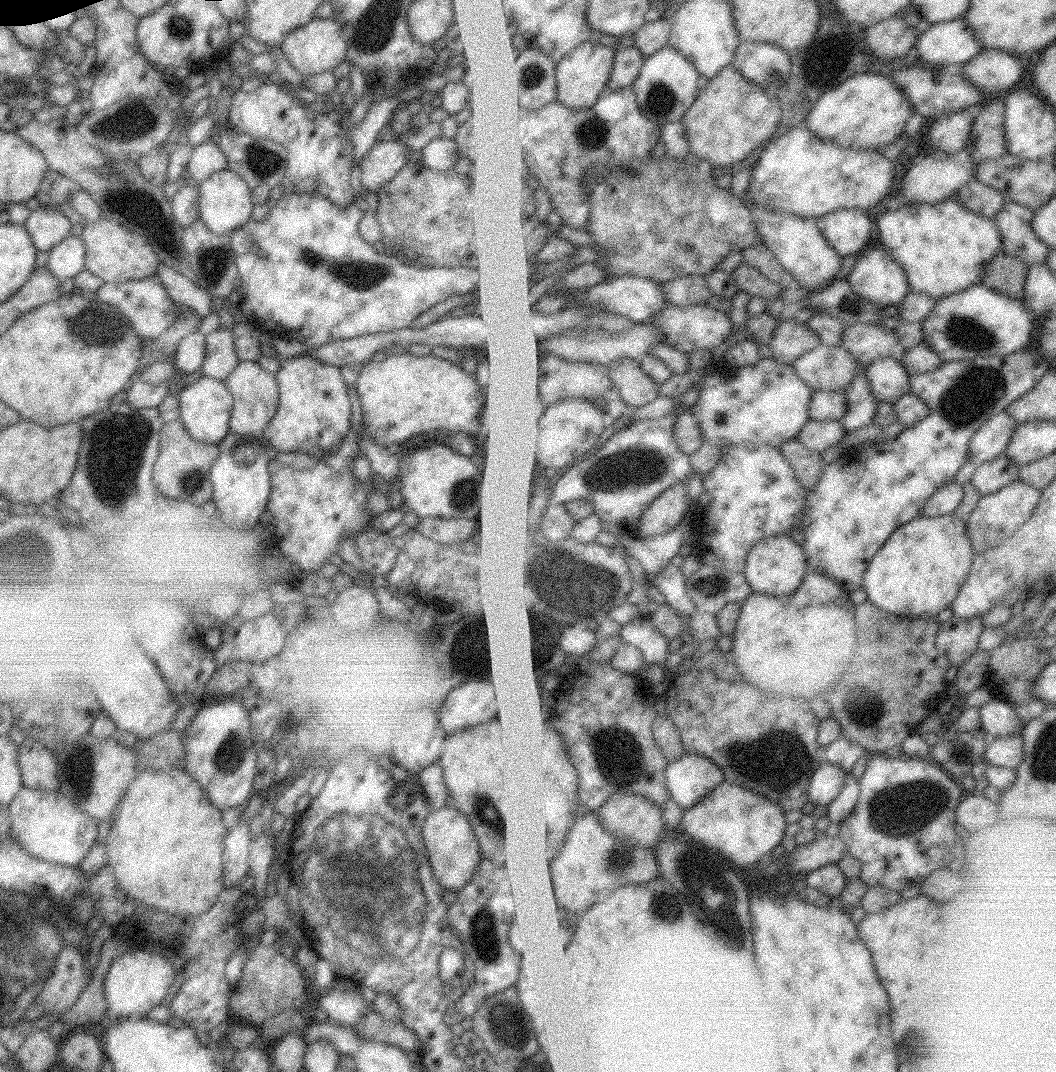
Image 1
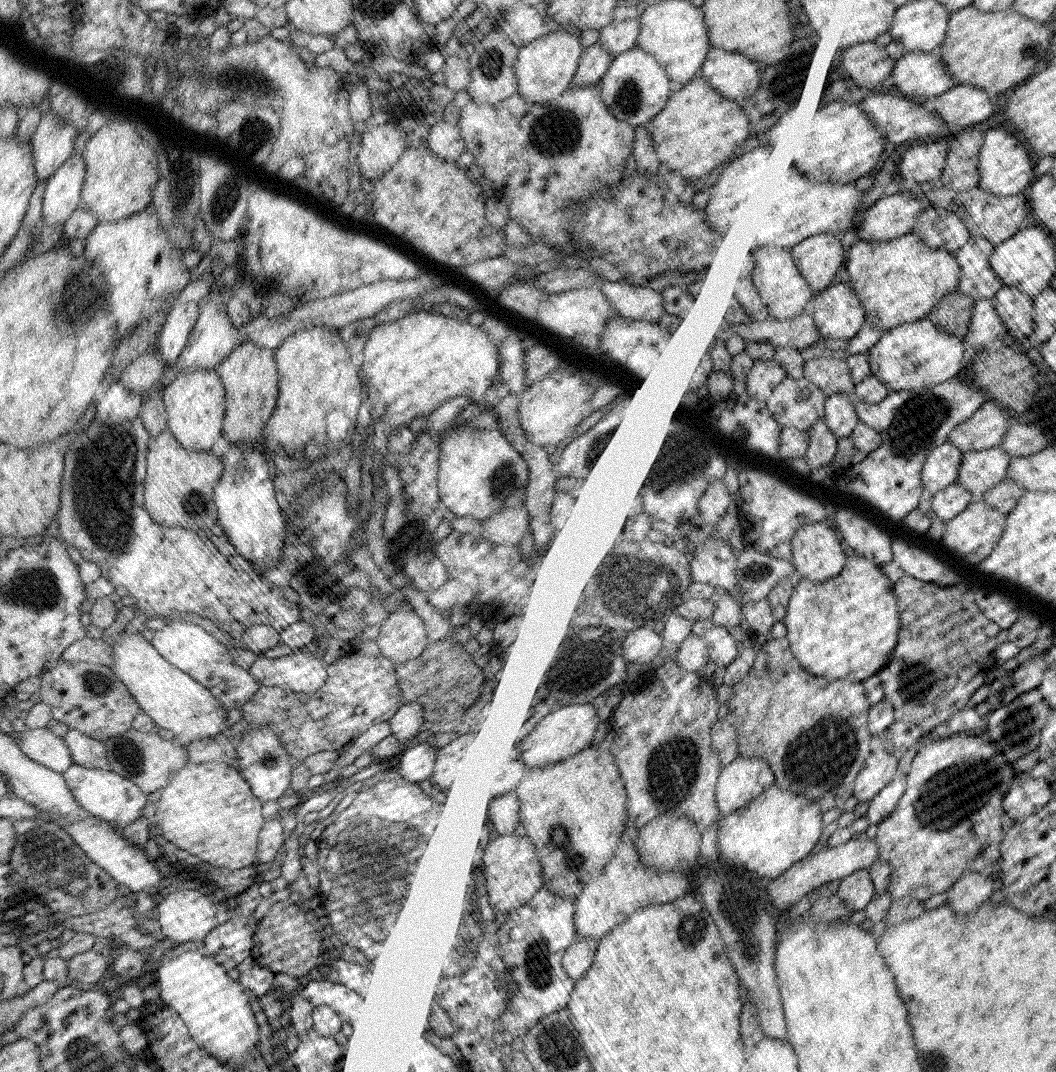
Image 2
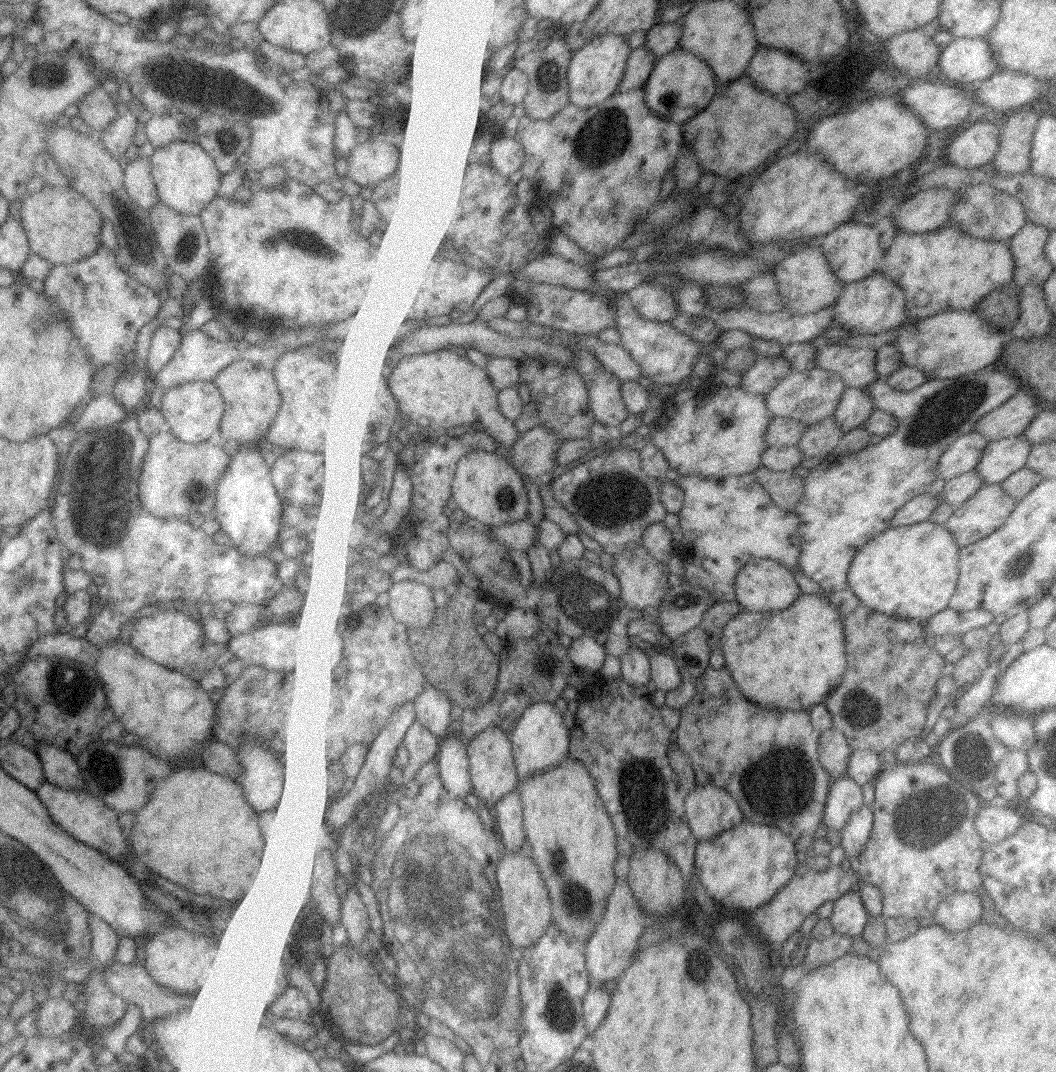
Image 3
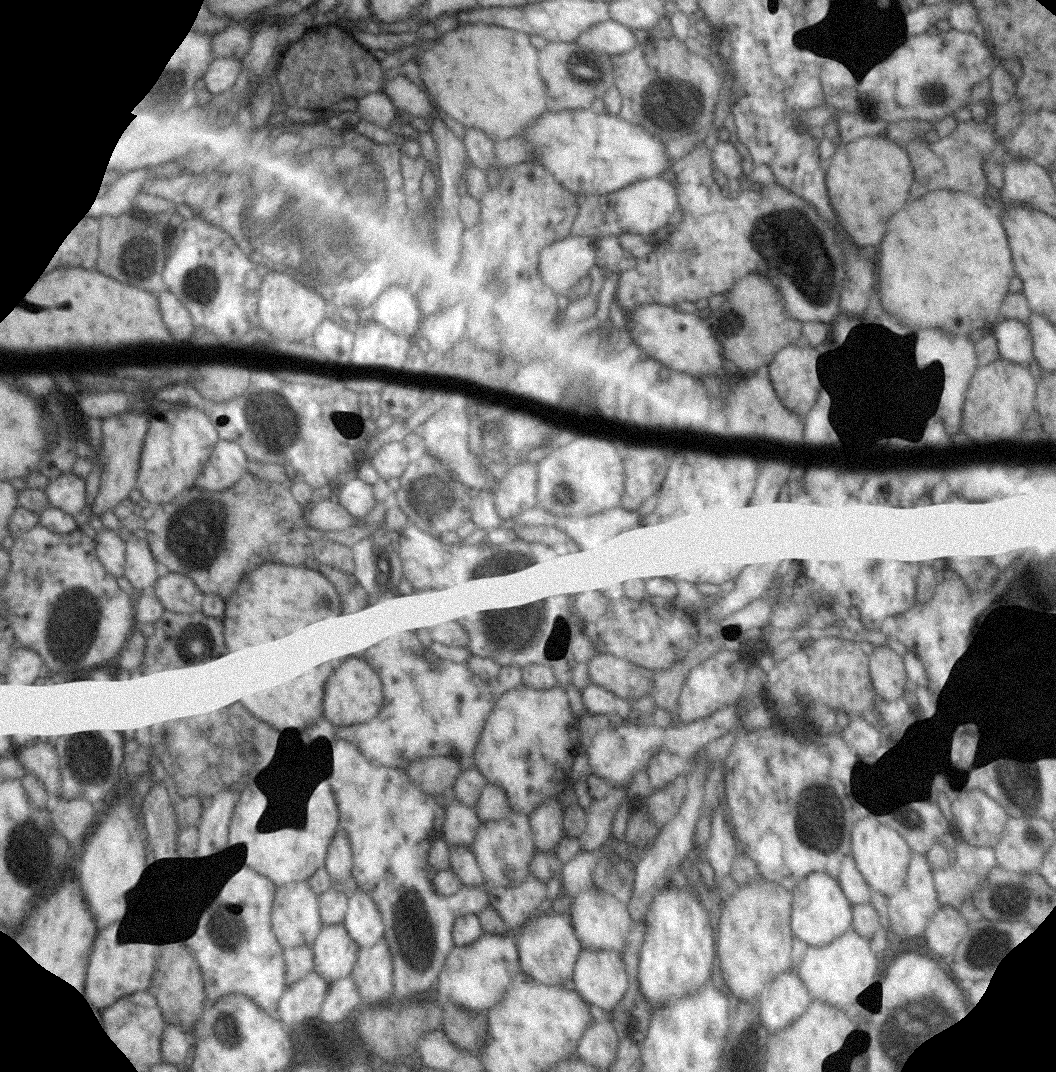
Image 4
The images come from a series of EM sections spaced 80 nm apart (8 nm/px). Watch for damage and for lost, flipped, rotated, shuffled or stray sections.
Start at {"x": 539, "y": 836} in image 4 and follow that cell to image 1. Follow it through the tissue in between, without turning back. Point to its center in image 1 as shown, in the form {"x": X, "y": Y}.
{"x": 791, "y": 339}

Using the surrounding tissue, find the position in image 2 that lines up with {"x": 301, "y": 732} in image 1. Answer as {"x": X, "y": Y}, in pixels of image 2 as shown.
{"x": 341, "y": 752}

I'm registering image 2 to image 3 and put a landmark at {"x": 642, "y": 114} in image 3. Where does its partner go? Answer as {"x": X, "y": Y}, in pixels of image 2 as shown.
{"x": 593, "y": 116}

